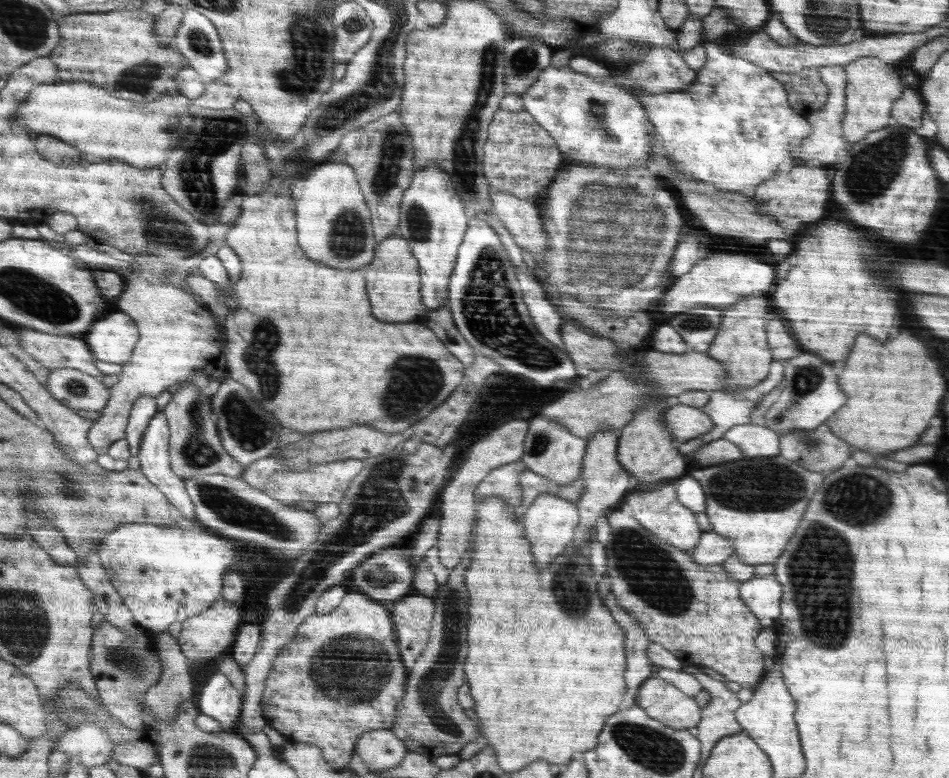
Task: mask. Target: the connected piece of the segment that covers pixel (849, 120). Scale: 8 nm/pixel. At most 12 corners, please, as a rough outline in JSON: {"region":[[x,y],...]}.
{"region":[[868,56],[846,72],[849,146],[882,130],[901,98],[898,72]]}

